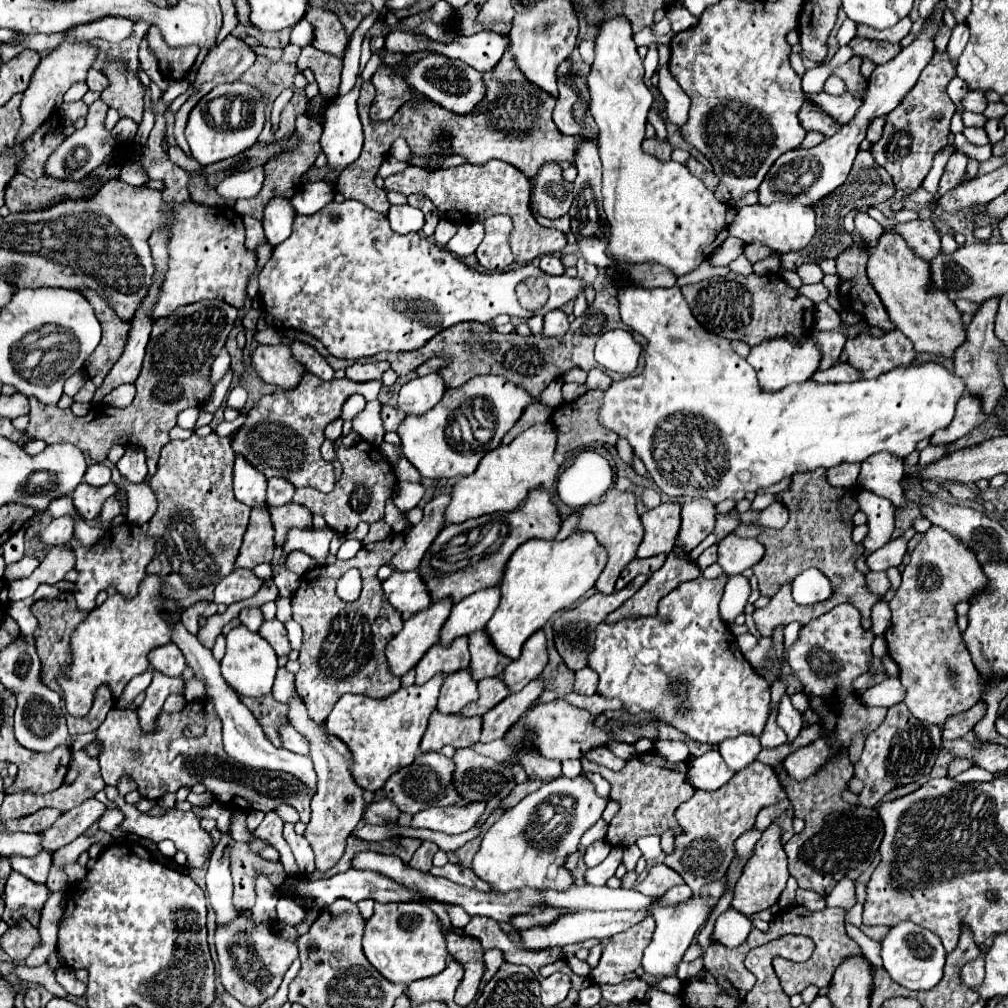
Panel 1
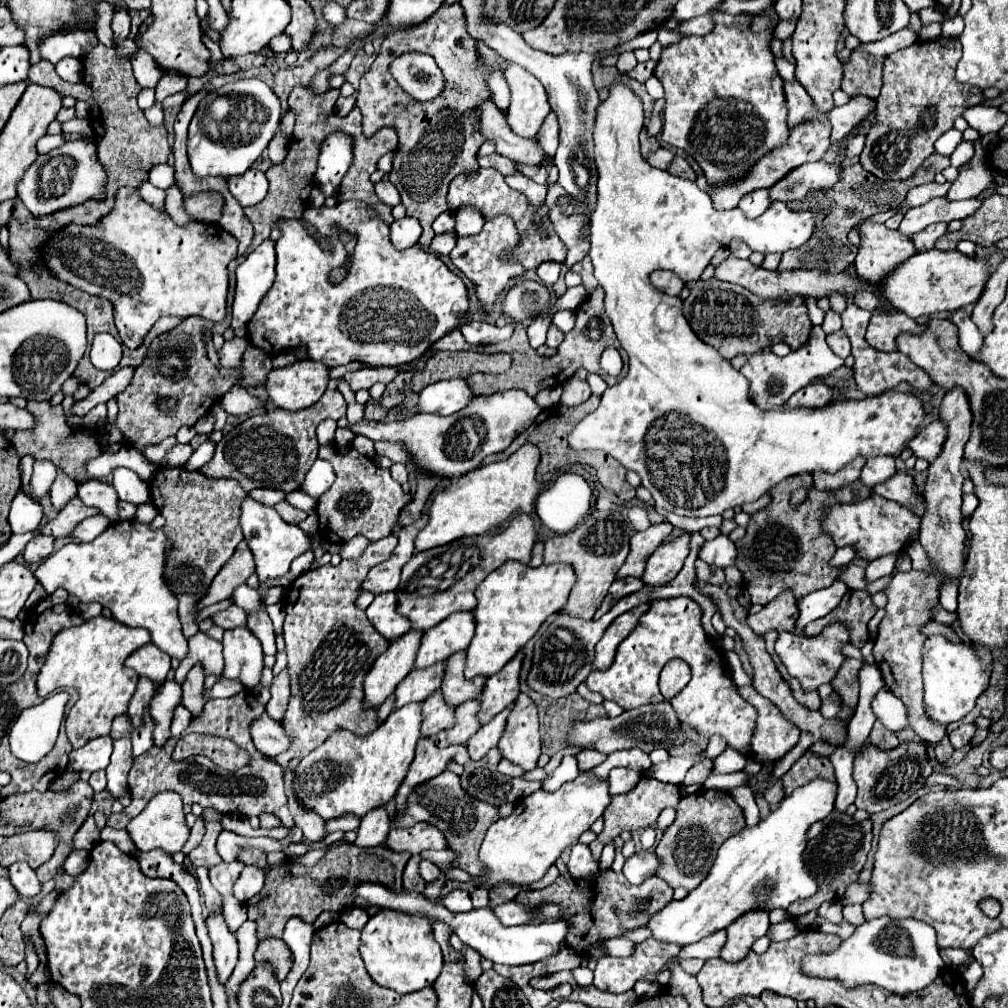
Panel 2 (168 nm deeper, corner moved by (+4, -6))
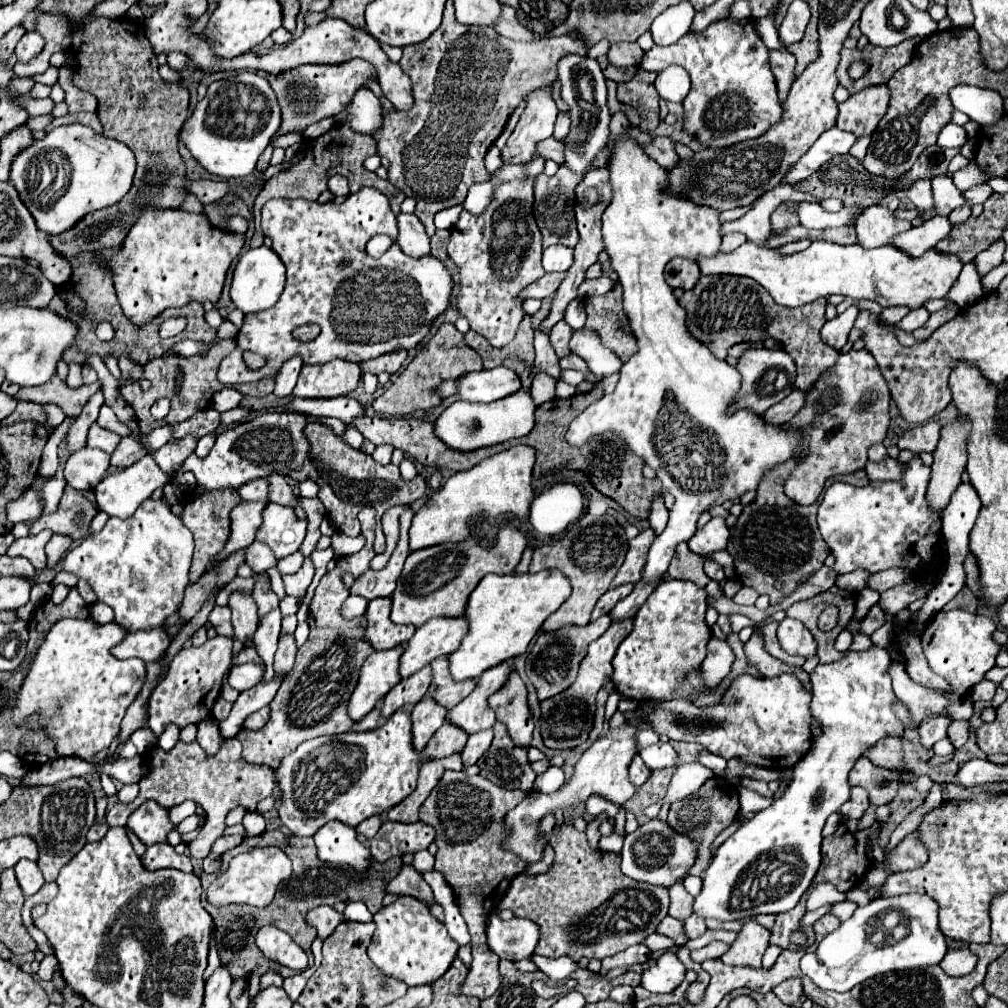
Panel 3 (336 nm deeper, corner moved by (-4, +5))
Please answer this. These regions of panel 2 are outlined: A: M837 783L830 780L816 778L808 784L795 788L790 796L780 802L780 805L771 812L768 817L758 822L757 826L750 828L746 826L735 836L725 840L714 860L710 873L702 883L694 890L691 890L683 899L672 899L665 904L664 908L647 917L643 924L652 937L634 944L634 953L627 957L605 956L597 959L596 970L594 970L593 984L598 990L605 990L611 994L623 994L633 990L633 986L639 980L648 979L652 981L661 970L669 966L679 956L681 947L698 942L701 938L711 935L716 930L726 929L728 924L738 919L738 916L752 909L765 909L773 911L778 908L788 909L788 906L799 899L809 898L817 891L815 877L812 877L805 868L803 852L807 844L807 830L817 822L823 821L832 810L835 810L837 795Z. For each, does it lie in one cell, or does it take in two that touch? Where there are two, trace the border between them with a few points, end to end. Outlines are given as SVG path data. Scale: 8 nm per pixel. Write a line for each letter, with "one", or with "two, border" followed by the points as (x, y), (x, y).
A: two, border (652, 937), (660, 942), (675, 943), (681, 946)

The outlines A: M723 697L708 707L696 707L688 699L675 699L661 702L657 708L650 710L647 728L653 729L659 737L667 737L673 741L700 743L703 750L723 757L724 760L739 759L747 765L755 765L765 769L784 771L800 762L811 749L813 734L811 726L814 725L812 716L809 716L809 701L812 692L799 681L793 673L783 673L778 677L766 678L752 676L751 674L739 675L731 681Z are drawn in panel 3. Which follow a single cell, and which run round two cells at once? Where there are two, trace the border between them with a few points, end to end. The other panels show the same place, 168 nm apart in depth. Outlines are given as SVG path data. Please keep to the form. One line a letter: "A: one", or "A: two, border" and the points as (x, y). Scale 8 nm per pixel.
A: one

